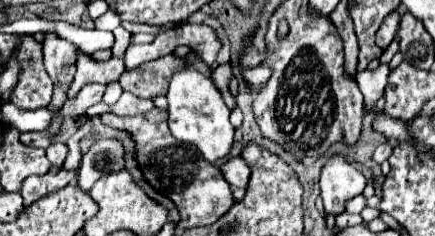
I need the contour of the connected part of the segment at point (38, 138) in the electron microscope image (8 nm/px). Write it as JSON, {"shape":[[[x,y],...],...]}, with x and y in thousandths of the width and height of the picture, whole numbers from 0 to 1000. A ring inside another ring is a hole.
{"shape":[[[133,475],[120,504],[120,521],[110,530],[110,547],[92,559],[60,559],[46,572],[46,597],[60,606],[60,614],[78,614],[78,623],[97,623],[106,631],[115,606],[124,606],[133,555],[138,555],[138,530],[143,530],[143,496]]]}

